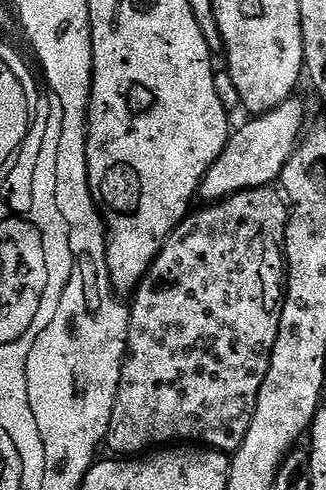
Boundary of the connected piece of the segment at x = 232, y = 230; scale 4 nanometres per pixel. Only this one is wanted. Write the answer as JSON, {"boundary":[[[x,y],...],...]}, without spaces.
{"boundary":[[[266,187],[264,189],[248,189],[239,191],[235,195],[225,197],[221,201],[214,201],[206,204],[205,209],[190,212],[189,216],[182,221],[181,226],[170,235],[167,243],[157,252],[157,258],[151,263],[151,267],[145,272],[145,278],[138,283],[135,292],[131,297],[131,308],[129,310],[129,347],[125,355],[125,366],[121,369],[119,387],[115,395],[115,407],[111,411],[111,423],[104,439],[104,444],[109,445],[110,454],[113,455],[141,455],[154,447],[169,447],[174,443],[196,443],[201,447],[216,449],[226,455],[231,455],[247,439],[247,427],[251,427],[251,419],[255,415],[255,407],[259,399],[259,387],[263,387],[263,379],[267,379],[267,367],[271,367],[271,351],[275,351],[275,339],[279,335],[279,319],[281,318],[281,303],[285,299],[285,282],[287,280],[287,270],[285,268],[285,228],[289,222],[289,207],[280,192],[276,188]]]}

